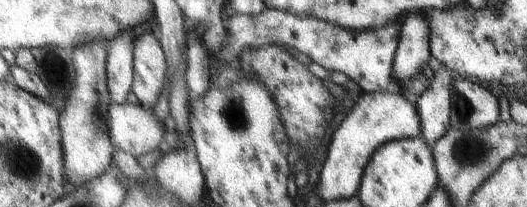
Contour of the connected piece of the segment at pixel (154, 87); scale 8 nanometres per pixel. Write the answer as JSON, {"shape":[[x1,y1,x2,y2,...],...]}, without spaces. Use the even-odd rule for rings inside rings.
{"shape":[[145,33,133,41,133,83,132,91,135,93,141,106,151,109,159,99,167,76,166,57,163,48,155,36]]}

